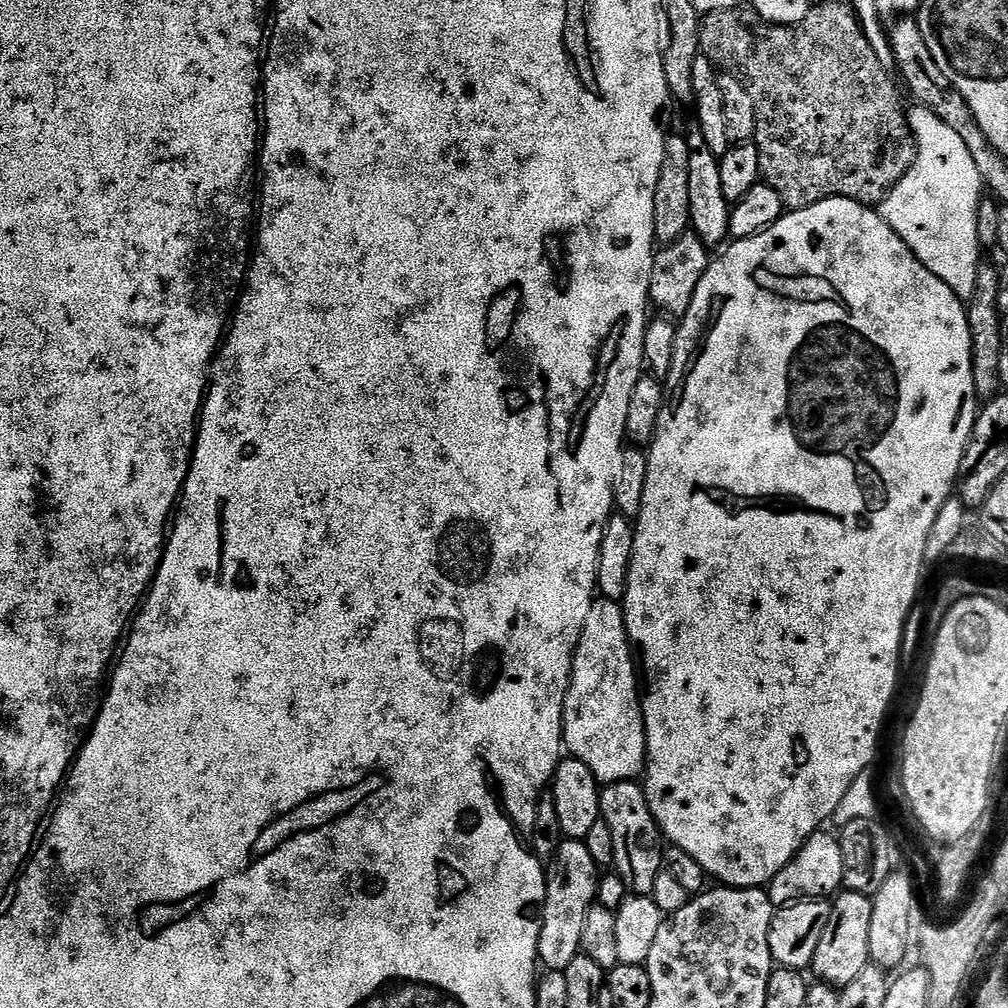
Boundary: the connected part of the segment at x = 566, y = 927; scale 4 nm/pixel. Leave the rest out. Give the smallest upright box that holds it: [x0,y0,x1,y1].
[538,838,598,972]

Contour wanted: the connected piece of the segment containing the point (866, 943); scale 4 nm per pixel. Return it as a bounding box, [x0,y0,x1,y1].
[811,890,874,990]

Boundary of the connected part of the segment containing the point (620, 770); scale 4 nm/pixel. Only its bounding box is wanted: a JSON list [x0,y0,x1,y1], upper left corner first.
[564,599,648,786]

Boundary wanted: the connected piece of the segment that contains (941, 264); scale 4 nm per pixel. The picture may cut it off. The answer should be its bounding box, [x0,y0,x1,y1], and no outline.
[882,106,982,302]

